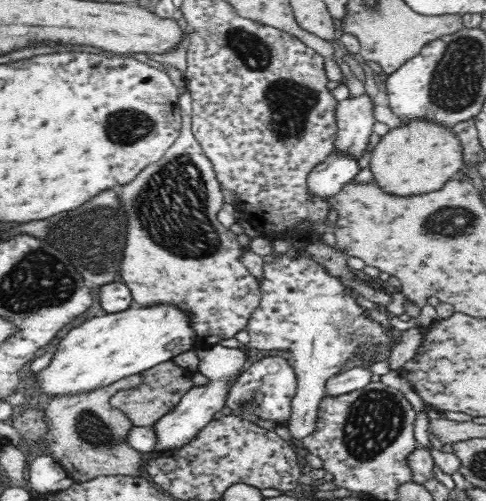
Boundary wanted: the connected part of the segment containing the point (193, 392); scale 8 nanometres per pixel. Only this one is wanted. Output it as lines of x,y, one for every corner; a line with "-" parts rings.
219,344
205,350
197,350
199,356
198,372
207,378
205,385
195,385
180,399
177,407
165,415
153,427
159,443
155,450
167,453
189,443
214,419
214,415
226,407
231,387
236,383
247,363
250,353
243,347
221,347

